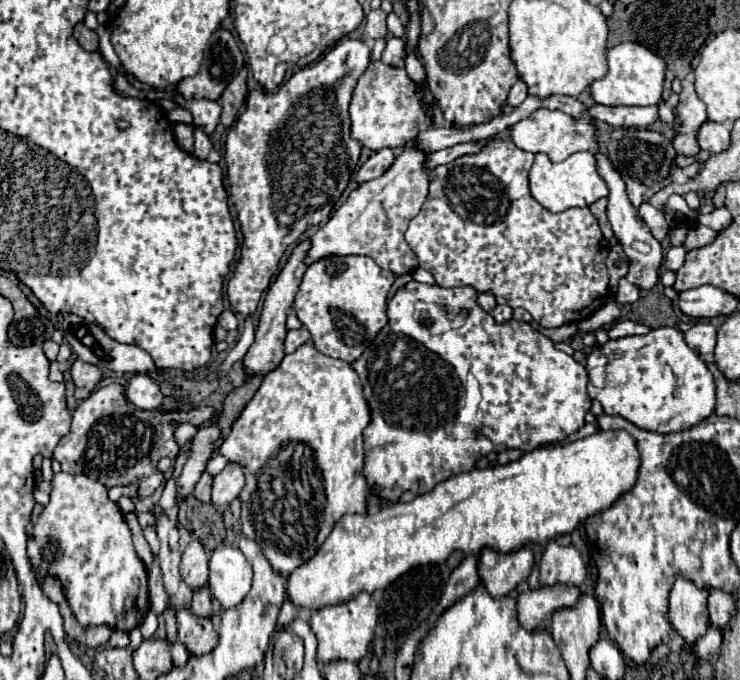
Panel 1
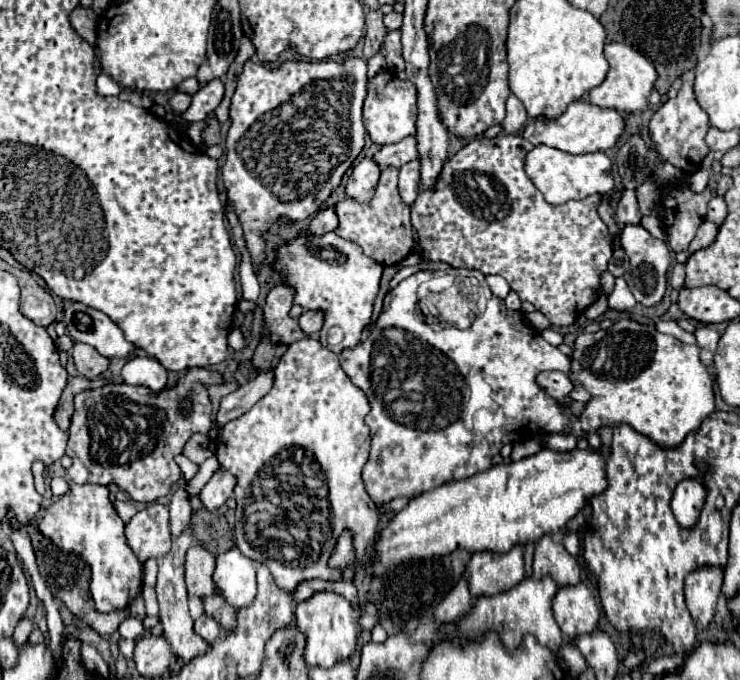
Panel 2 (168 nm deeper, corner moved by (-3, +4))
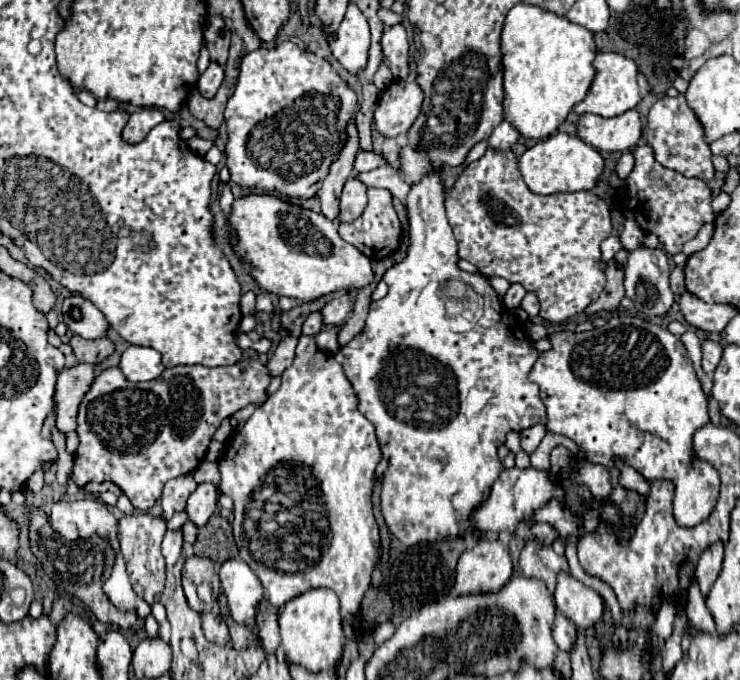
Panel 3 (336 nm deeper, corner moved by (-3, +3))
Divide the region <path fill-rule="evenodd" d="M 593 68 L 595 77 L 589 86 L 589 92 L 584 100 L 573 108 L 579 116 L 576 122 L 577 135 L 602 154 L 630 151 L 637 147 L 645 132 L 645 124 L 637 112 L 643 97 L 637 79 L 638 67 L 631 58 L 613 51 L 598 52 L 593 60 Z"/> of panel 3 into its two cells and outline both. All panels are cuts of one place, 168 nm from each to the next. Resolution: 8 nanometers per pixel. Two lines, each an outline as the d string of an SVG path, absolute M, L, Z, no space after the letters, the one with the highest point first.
M615 51L598 52L593 60L593 68L595 68L595 77L589 86L587 96L574 106L575 114L578 116L596 114L596 116L603 116L603 118L612 118L627 112L627 110L638 108L643 95L641 95L638 85L638 67L635 61Z
M637 108L612 118L583 114L576 123L578 137L602 154L634 149L645 132L645 124Z

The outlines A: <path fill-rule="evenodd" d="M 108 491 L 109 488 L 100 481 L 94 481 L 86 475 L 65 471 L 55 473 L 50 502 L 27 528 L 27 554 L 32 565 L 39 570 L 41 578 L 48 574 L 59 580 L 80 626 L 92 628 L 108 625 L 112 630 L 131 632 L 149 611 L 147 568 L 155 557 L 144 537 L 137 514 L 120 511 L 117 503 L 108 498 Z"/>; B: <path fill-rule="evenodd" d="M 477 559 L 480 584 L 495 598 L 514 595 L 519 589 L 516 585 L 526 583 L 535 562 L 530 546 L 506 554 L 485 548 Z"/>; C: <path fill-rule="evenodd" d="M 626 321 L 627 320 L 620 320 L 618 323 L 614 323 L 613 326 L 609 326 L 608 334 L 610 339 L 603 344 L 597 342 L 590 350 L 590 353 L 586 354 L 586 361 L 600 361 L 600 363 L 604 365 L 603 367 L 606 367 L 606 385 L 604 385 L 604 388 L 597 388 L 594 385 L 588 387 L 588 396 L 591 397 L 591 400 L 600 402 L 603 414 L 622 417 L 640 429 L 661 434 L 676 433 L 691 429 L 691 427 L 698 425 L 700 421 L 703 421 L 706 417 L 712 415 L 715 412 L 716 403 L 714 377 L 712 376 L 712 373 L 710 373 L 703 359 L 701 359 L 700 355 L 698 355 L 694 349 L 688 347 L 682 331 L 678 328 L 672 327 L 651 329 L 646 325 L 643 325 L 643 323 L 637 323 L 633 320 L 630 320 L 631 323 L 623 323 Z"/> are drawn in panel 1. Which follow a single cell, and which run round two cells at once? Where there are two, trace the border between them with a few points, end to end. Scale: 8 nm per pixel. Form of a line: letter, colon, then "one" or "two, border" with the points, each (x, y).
A: two, border (123, 513), (123, 520), (129, 528), (135, 554), (147, 567)
B: one
C: two, border (651, 330), (646, 333), (610, 339)

